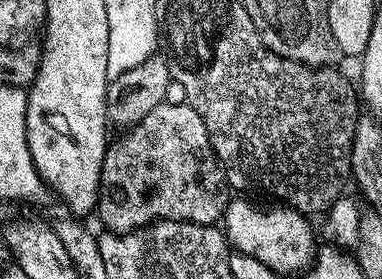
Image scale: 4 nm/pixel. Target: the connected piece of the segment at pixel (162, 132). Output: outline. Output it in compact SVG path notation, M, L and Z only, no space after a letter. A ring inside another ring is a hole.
M162 102L152 108L144 120L118 136L122 138L115 142L113 139L107 145L98 181L96 215L109 233L127 234L156 222L195 222L201 226L212 226L225 215L228 201L226 176L214 155L204 120L193 106L179 102Z

